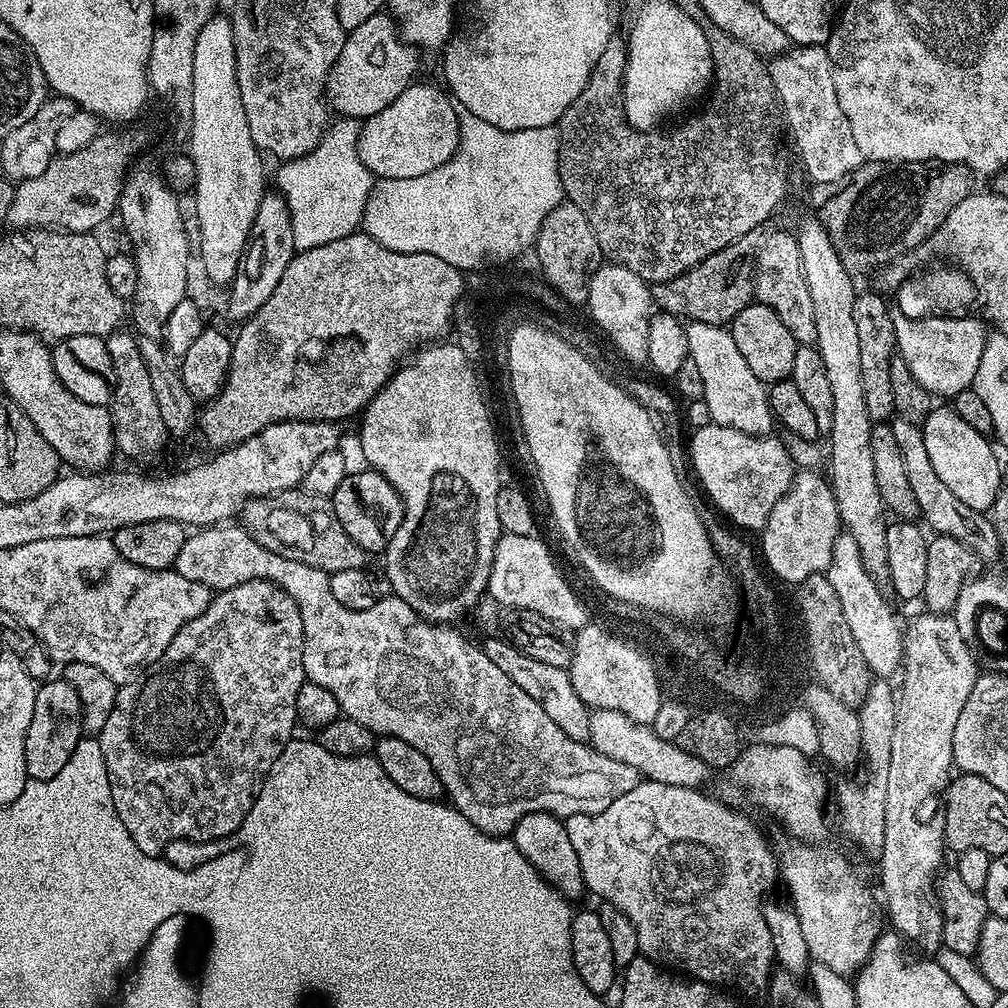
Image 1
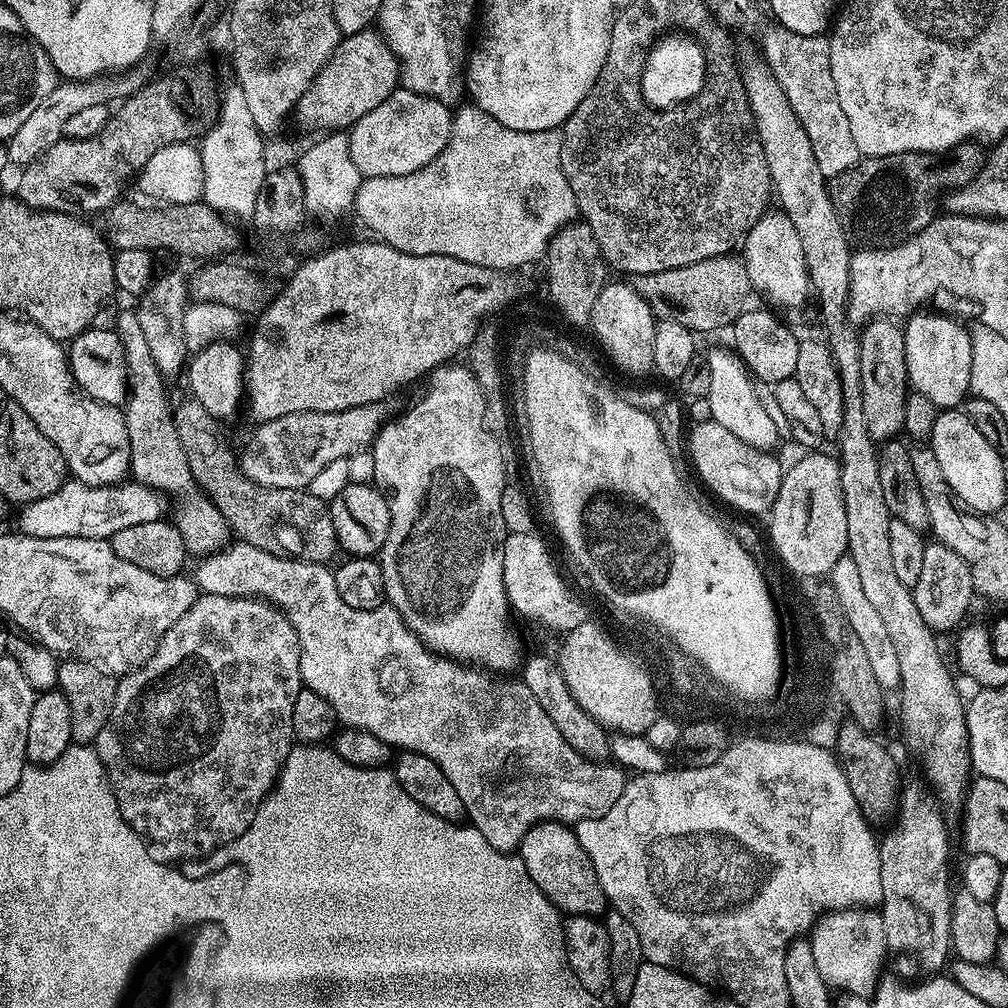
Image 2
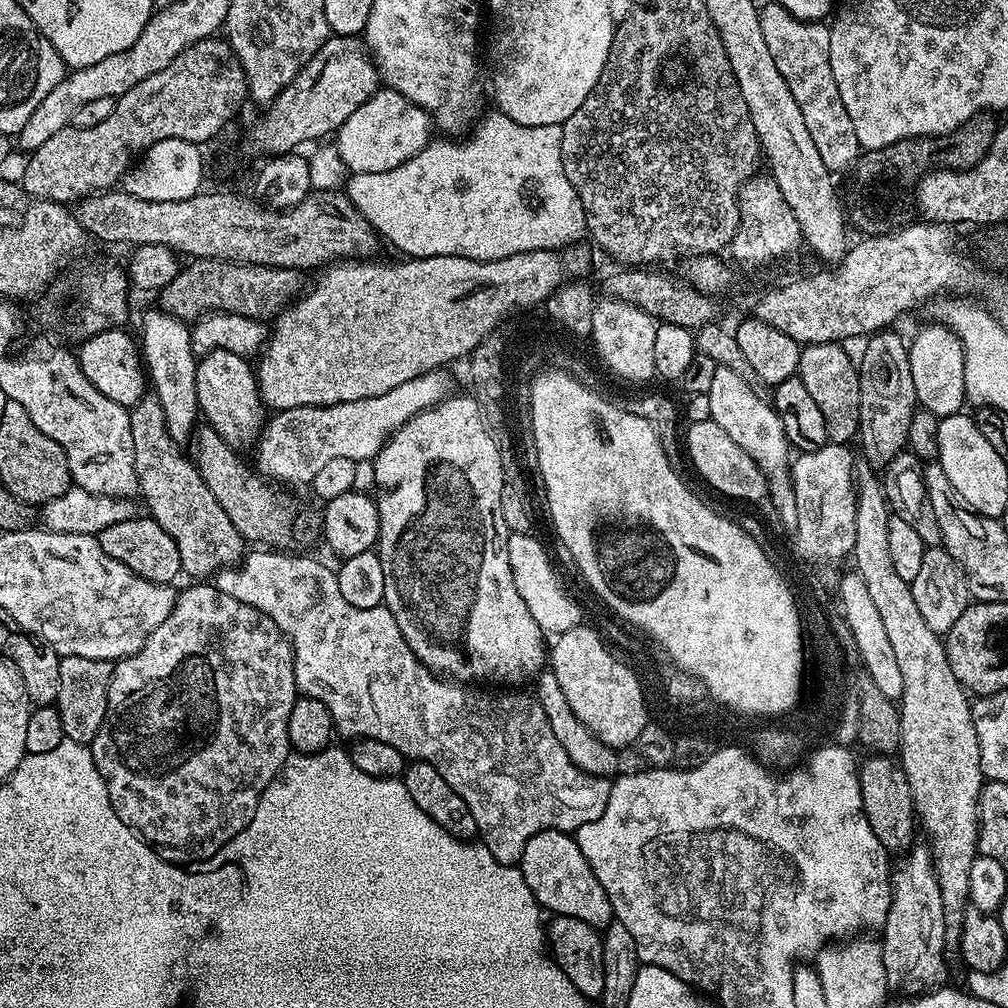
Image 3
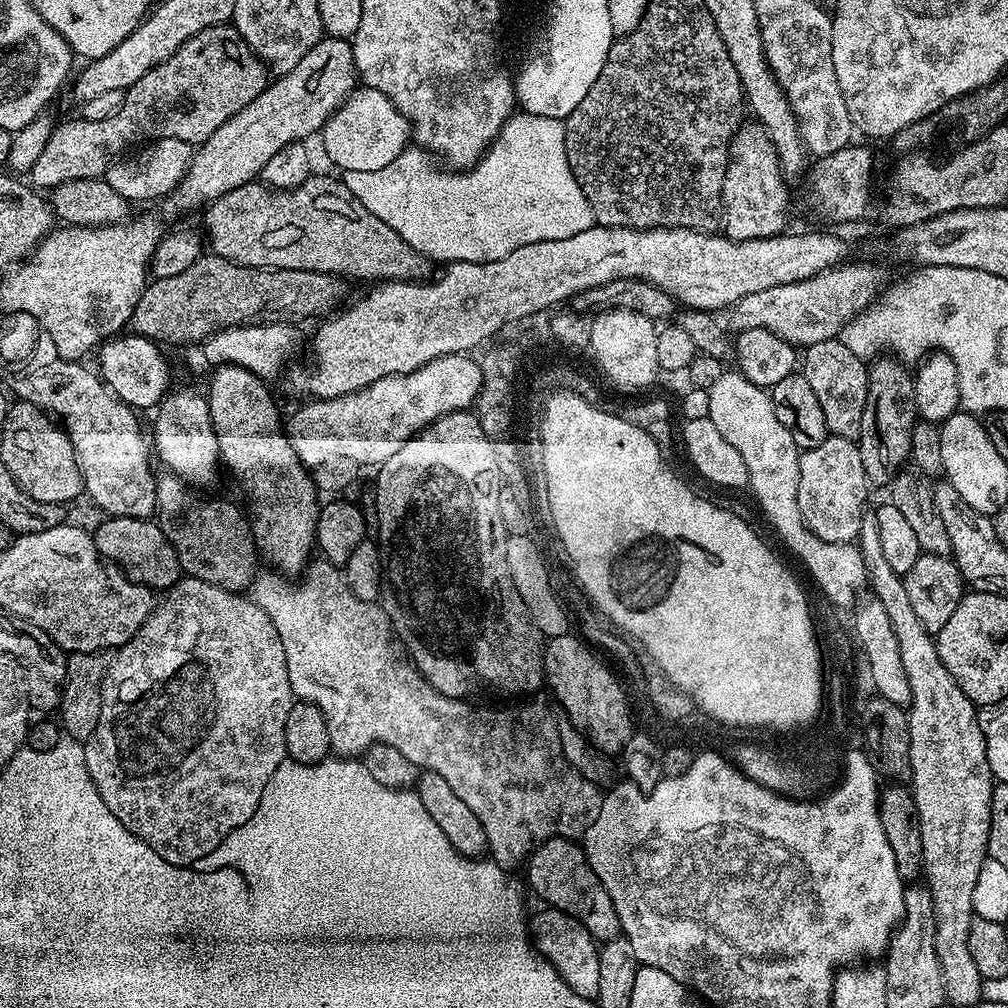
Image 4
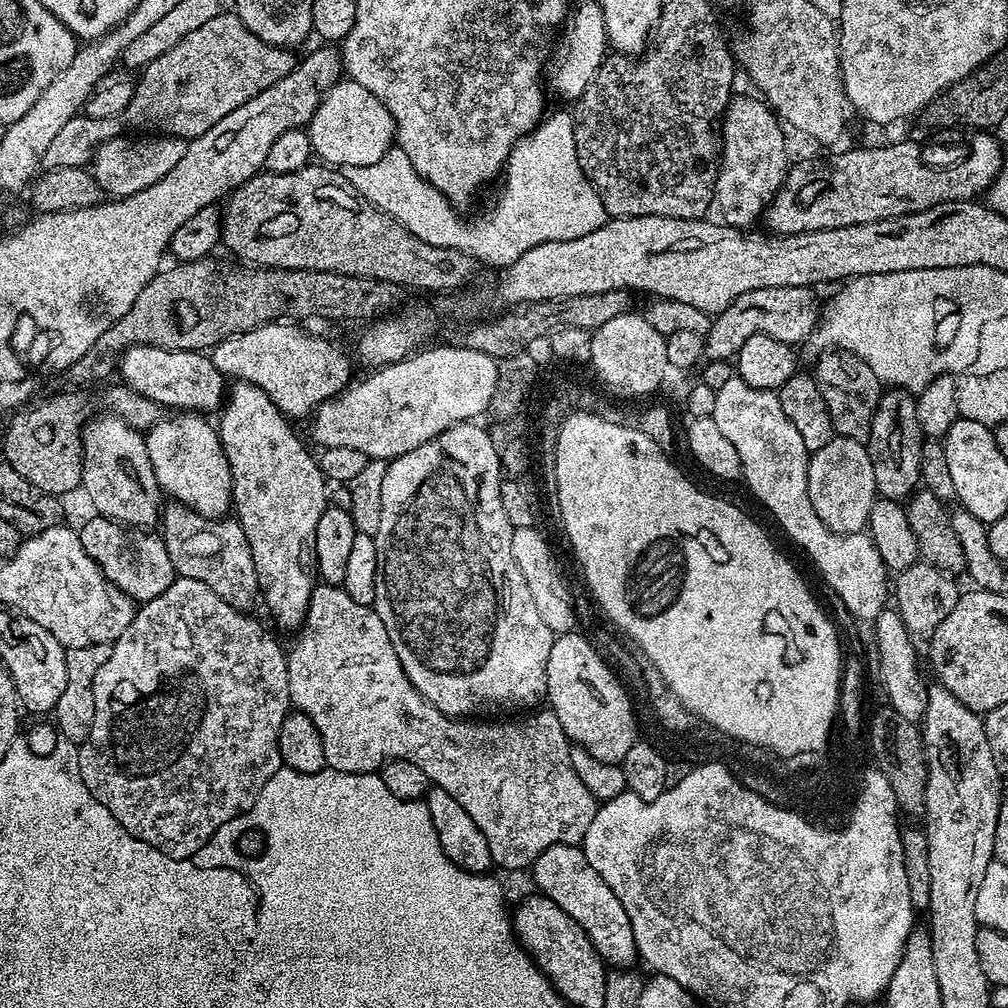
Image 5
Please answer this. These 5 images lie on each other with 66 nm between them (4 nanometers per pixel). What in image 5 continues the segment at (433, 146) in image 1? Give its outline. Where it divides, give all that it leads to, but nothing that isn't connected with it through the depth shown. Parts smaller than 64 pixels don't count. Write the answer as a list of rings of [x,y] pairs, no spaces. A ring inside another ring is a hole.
[[[342,78],[338,80],[323,99],[320,100],[318,110],[315,111],[314,118],[311,119],[306,128],[310,135],[310,142],[313,153],[325,164],[335,168],[344,166],[368,166],[378,162],[382,155],[395,141],[395,124],[386,106],[375,98],[367,88],[359,85],[353,80]]]

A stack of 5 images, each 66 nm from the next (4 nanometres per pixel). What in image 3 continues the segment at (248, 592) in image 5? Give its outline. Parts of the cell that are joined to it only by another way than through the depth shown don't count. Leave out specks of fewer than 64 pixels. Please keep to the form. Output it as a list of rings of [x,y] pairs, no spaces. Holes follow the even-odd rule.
[[[152,392],[145,393],[143,399],[133,405],[129,416],[140,496],[150,508],[151,519],[158,522],[178,546],[181,571],[192,576],[191,579],[204,580],[224,568],[235,567],[245,555],[246,542],[202,481],[195,463],[184,456],[181,445],[170,436],[159,398]]]

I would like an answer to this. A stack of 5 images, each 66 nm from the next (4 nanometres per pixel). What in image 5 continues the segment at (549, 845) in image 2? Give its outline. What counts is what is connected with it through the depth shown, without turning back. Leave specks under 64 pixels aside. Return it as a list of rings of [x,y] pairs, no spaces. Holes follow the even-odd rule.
[[[555,844],[542,850],[532,863],[530,875],[539,895],[550,898],[550,902],[558,902],[558,906],[562,906],[562,910],[582,926],[605,965],[613,969],[631,969],[632,963],[637,963],[634,926],[630,926],[630,918],[626,918],[626,910],[622,910],[622,902],[618,902],[614,890],[610,890],[597,870],[590,866],[583,847]]]

